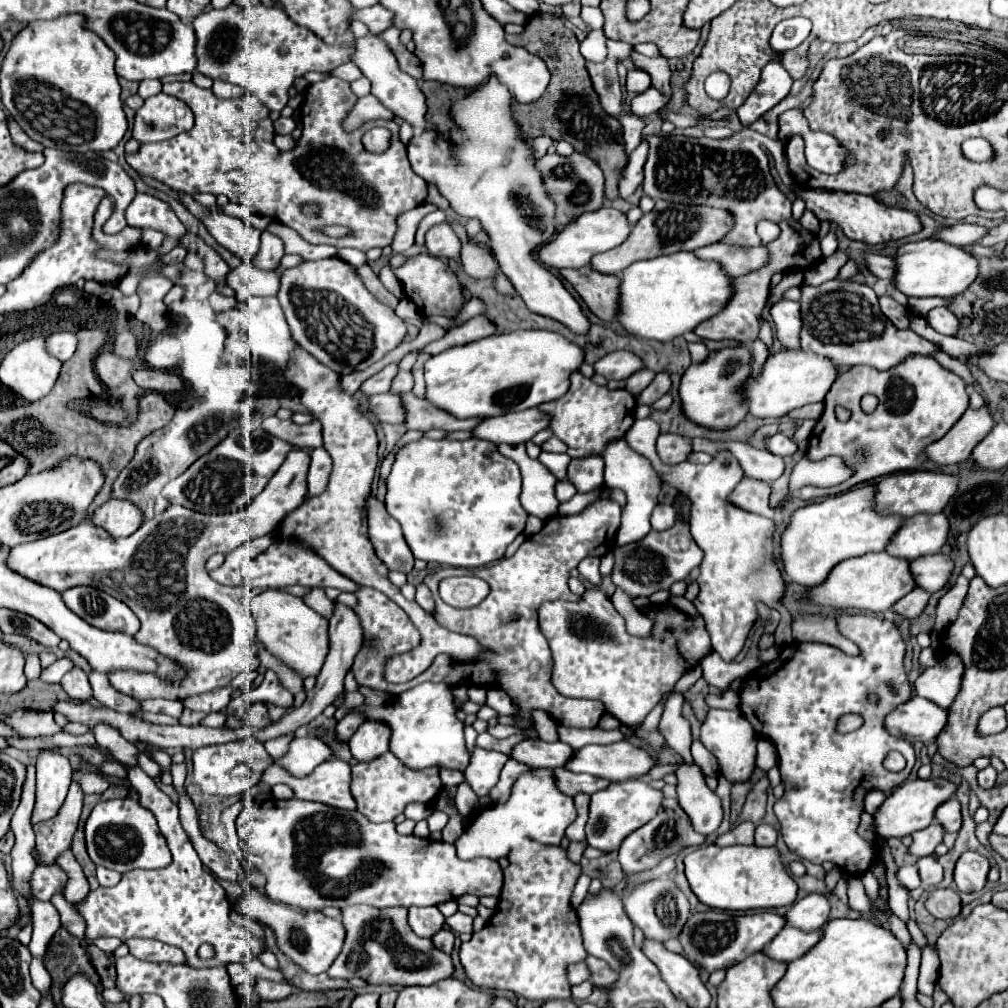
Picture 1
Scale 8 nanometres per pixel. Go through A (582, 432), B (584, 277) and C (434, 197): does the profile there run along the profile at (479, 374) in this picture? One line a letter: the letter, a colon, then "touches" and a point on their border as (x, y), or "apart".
A: touches (563, 393)
B: apart
C: apart

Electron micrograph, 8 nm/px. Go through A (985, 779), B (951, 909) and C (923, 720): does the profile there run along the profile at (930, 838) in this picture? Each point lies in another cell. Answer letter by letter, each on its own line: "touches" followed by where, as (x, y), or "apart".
A: apart
B: apart
C: apart

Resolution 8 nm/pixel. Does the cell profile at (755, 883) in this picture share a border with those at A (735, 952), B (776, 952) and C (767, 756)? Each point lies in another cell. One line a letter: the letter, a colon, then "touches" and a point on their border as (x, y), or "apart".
A: touches (738, 911)
B: apart
C: apart

